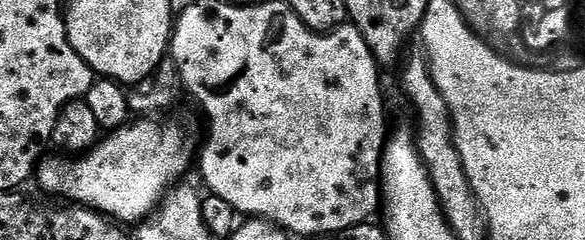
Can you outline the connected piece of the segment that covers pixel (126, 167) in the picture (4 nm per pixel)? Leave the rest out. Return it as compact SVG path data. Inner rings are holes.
M137 119L121 129L114 129L102 136L88 153L65 157L46 156L35 170L35 181L47 192L57 197L66 197L66 202L104 213L118 223L140 223L156 213L157 206L165 200L165 194L184 178L181 176L188 171L189 164L195 161L195 145L193 149L188 131L177 121L157 120L161 119Z

